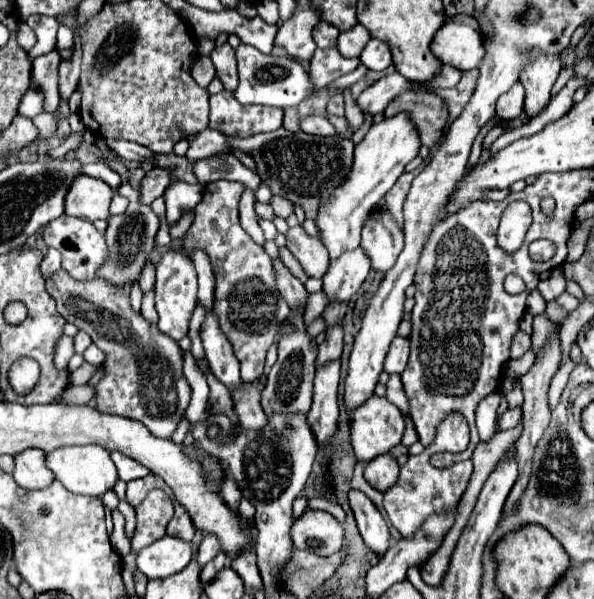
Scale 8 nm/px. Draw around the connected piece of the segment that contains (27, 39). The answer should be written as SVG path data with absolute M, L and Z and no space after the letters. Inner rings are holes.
M21 21L19 25L17 25L17 43L25 49L25 51L29 51L33 45L35 45L35 33L33 33L33 29L25 23L25 21Z

